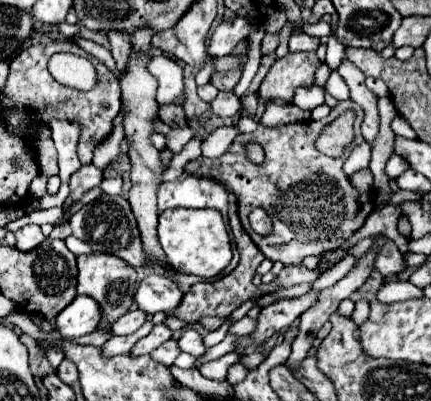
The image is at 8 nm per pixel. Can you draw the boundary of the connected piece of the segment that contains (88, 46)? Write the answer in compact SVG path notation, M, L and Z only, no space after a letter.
M81 37L77 38L75 42L80 48L98 58L98 60L100 60L116 77L121 75L116 68L116 63L114 62L110 51L93 41Z

